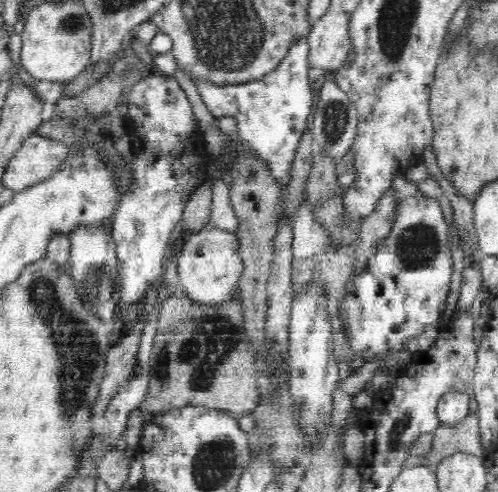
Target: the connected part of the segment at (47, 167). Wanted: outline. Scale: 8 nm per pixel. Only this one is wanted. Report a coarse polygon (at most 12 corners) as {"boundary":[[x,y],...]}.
{"boundary":[[33,133],[7,163],[16,193],[47,178],[67,147]]}

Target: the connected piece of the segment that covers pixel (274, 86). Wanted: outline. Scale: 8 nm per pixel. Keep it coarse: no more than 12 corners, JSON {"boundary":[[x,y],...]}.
{"boundary":[[309,35],[264,77],[196,80],[217,119],[288,184],[312,112]]}

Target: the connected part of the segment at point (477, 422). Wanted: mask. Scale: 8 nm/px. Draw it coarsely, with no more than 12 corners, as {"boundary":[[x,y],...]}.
{"boundary":[[478,410],[459,424],[440,425],[423,466],[458,451],[482,453]]}

